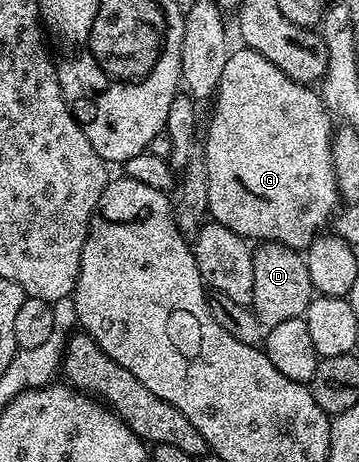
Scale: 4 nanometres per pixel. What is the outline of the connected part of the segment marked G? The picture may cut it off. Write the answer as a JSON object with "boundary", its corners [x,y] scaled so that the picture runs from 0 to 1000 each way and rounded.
{"boundary":[[[643,108],[635,141],[613,158],[613,184],[593,216],[596,251],[585,258],[585,277],[568,284],[579,465],[593,481],[646,496],[646,504],[680,519],[777,526],[838,545],[875,524],[905,494],[897,489],[922,481],[925,459],[947,439],[919,312],[925,249],[872,186],[813,175],[813,167],[769,149],[724,115],[671,108]]]}

